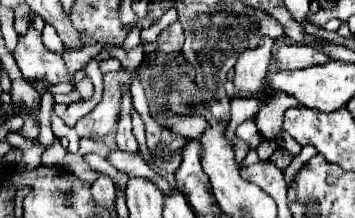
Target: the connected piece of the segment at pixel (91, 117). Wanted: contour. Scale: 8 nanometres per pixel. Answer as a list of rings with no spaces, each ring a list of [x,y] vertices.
[[[119,70],[119,72],[109,72],[103,78],[103,98],[101,102],[93,108],[93,112],[89,112],[87,116],[83,116],[77,124],[75,130],[79,134],[79,138],[103,138],[105,134],[109,134],[119,118],[121,112],[121,86],[129,86],[131,82],[131,74]]]

